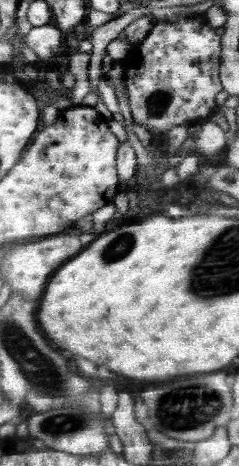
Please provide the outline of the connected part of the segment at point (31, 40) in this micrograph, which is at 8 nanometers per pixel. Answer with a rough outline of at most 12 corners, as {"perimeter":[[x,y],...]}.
{"perimeter":[[56,23],[33,27],[26,43],[46,62],[61,54],[63,29]]}

